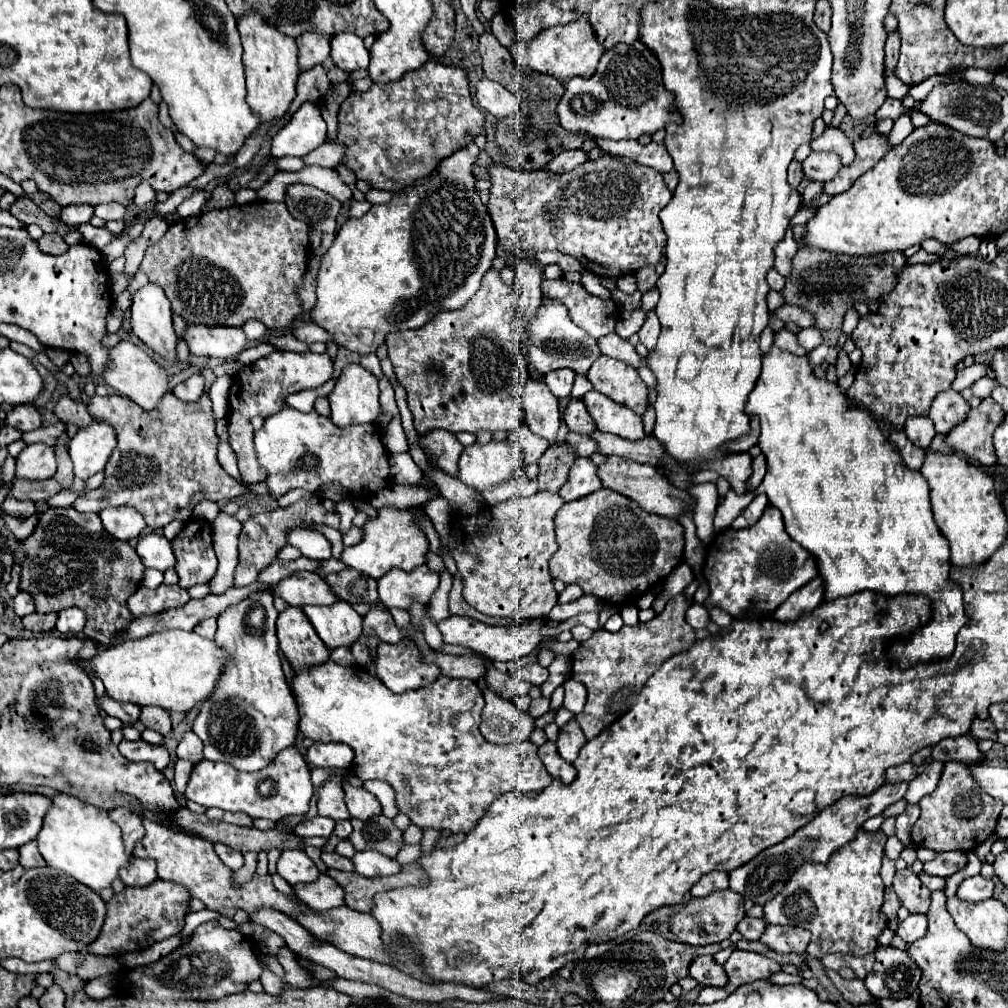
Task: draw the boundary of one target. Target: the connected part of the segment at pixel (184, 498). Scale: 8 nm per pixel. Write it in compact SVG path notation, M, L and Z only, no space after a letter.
M111 394L105 398L93 396L87 410L95 420L107 422L115 428L117 448L113 450L113 454L109 456L109 462L105 466L105 472L107 472L105 482L97 490L89 490L89 492L81 494L73 502L75 510L99 512L107 506L127 504L127 506L137 508L145 516L149 528L159 530L165 524L169 524L171 520L189 520L195 504L199 504L203 498L219 502L219 500L233 500L237 496L243 496L250 492L245 484L239 484L237 480L233 480L221 468L221 464L217 460L219 438L215 434L215 416L213 416L213 404L211 404L209 394L203 394L195 402L183 402L183 400L175 398L175 394L165 394L161 398L159 406L149 412L141 410L141 406L137 406L135 402L131 402L129 398L119 396L119 394Z

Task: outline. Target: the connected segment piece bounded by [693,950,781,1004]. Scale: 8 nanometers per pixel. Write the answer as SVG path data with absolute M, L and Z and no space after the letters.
M735 950L729 956L729 960L723 964L723 968L729 978L728 984L723 987L723 990L715 990L713 994L710 987L702 988L693 1004L711 1004L723 1000L733 991L733 988L755 982L755 980L767 980L781 970L781 966L771 958L757 952L747 952L747 950Z

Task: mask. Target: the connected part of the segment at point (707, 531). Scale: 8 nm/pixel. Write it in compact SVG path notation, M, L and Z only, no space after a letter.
M707 482L707 484L697 484L695 488L689 488L691 494L697 496L697 506L693 512L693 522L697 526L697 536L713 536L713 516L717 510L717 486Z

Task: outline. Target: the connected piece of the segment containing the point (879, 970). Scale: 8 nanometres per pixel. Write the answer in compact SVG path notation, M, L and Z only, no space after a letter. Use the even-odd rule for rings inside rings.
M877 946L875 966L863 980L875 998L909 998L921 980L921 970L907 952Z

